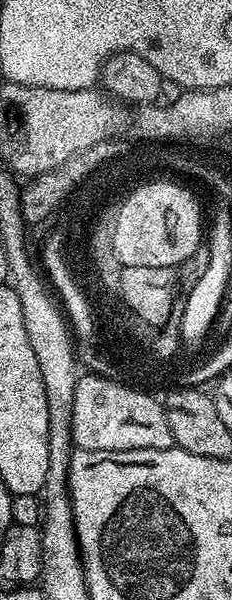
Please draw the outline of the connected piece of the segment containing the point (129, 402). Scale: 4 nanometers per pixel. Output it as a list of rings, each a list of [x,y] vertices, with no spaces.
[[[81,375],[75,387],[75,403],[71,407],[71,435],[78,449],[87,451],[131,451],[132,449],[174,448],[173,432],[168,412],[160,400],[156,401],[144,388],[134,387],[124,381],[96,375]]]

